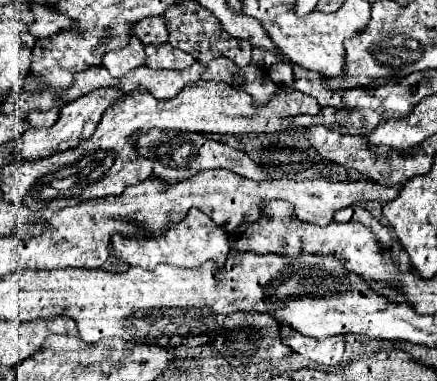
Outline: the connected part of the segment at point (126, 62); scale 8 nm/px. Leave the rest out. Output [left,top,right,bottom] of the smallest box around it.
[103,37,145,77]

